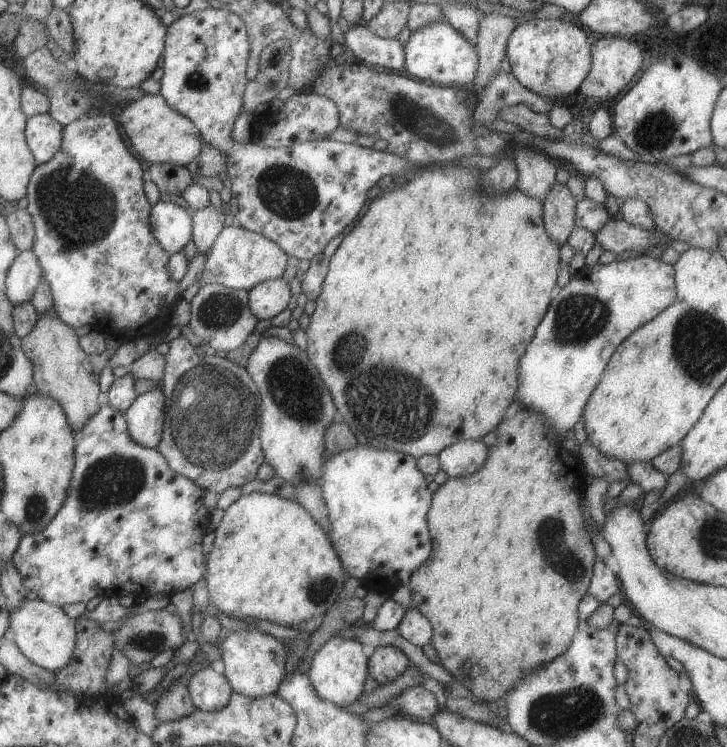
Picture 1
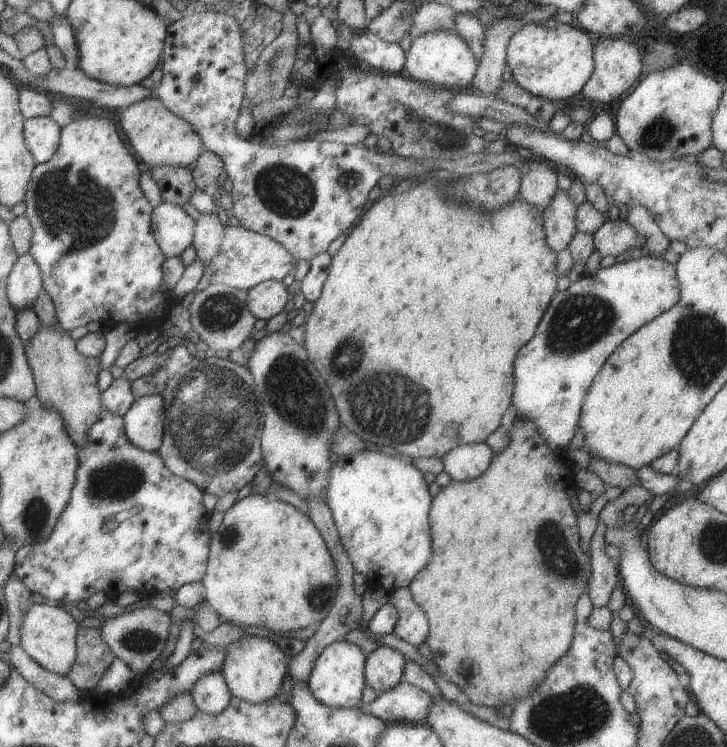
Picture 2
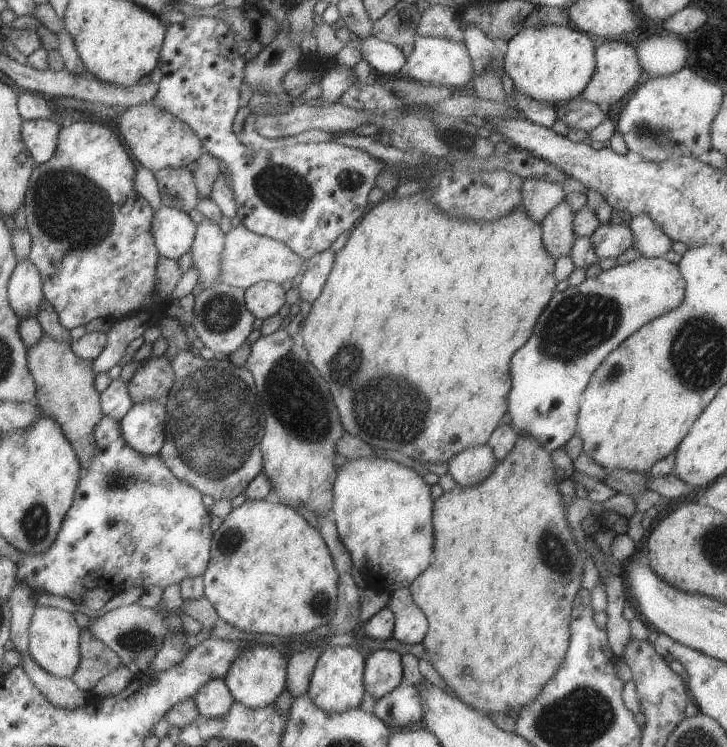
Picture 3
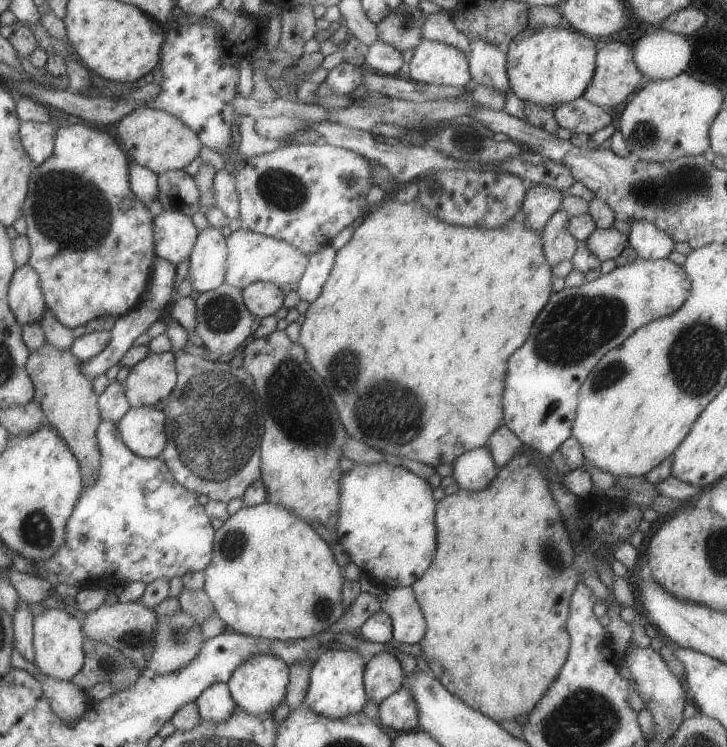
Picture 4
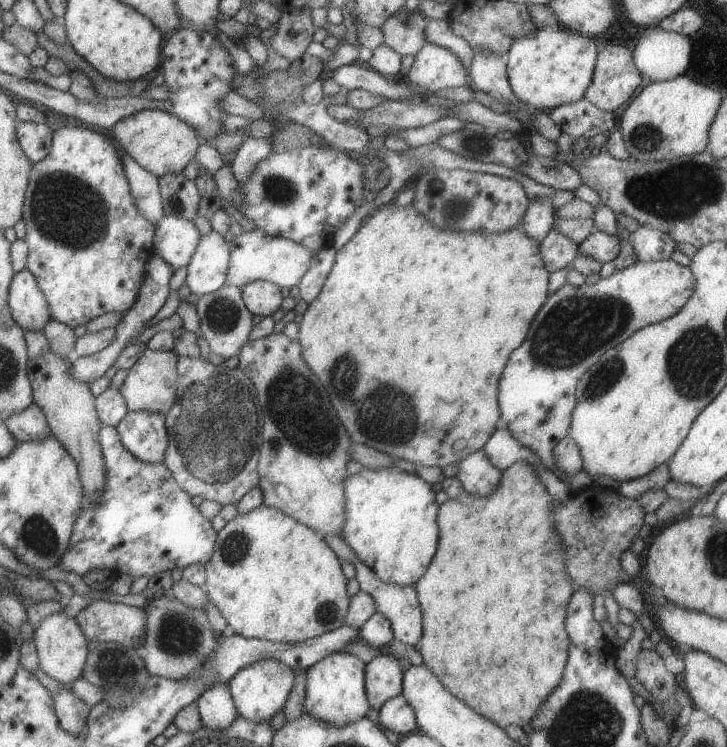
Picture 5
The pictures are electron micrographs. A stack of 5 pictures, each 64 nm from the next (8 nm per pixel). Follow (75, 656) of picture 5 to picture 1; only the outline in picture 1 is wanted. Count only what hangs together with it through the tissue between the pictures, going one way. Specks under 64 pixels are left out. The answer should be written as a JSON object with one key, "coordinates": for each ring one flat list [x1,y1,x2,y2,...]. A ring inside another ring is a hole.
{"coordinates":[[23,599,8,612,8,629,21,654,41,669,55,673,71,659,76,631,73,620,65,615,61,607,40,599]]}

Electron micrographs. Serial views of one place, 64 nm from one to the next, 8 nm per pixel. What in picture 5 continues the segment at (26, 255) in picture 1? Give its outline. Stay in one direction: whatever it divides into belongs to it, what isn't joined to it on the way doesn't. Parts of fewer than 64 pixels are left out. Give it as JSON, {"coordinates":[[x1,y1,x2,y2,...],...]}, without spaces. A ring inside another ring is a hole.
{"coordinates":[[27,269,14,273,7,302,13,320,24,331,42,332,50,319,45,297]]}

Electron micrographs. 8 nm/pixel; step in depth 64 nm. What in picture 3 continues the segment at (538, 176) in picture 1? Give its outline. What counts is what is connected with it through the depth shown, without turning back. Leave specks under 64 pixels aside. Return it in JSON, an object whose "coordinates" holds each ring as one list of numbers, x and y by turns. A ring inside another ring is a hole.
{"coordinates":[[526,177,522,180,522,202,519,206,535,223,541,223,543,218,563,198,564,191,559,183,552,183,543,178]]}

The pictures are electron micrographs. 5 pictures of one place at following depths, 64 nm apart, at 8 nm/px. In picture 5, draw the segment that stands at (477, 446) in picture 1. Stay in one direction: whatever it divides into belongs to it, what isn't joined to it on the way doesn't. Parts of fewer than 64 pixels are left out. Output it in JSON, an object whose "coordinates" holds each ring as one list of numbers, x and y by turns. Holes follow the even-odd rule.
{"coordinates":[[483,449,468,454,459,460,457,466,457,480,461,482,463,491,467,494,483,497,485,494,491,494,499,486,501,471,487,460]]}

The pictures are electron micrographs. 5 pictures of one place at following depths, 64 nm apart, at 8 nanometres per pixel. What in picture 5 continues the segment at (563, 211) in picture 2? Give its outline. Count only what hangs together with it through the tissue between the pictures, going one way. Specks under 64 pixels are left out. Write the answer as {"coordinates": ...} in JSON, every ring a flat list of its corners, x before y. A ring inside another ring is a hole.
{"coordinates":[[551,227,547,236,538,243,539,256,547,274,552,274,560,268,568,268,570,262,577,256,577,246,578,244,573,244,569,238,565,238]]}

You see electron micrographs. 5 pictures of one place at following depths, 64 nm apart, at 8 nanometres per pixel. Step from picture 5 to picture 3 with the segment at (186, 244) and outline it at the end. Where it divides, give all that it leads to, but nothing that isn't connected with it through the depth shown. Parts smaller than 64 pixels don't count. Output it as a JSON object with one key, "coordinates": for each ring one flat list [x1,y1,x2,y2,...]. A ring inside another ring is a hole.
{"coordinates":[[162,205,152,212,151,233,160,257,177,261,191,249,196,224,181,210]]}

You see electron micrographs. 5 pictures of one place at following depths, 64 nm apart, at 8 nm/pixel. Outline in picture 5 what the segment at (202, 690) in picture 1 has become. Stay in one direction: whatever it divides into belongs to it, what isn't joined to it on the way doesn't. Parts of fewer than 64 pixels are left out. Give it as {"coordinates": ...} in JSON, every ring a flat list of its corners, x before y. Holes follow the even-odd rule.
{"coordinates":[[217,683,211,688,206,688,195,701,203,727,227,730,237,718,227,683]]}

